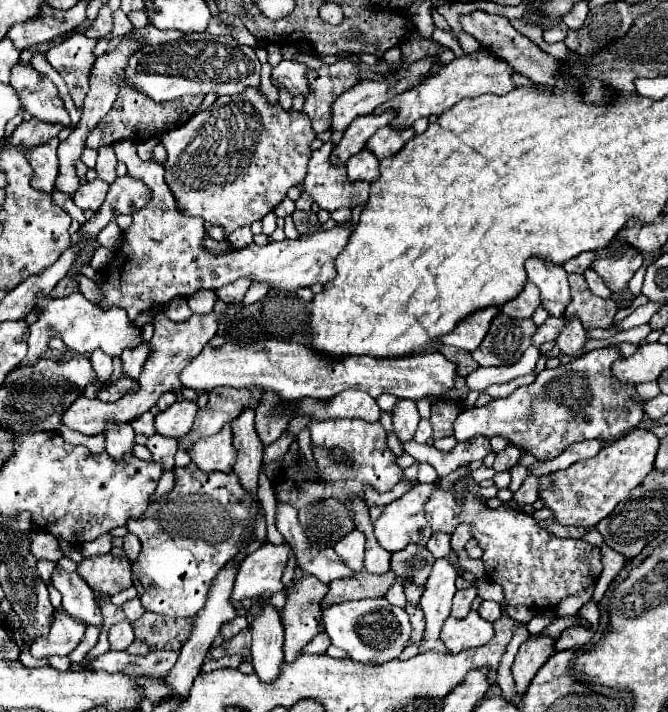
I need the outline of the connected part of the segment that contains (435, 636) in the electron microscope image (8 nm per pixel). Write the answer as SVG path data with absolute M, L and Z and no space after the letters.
M436 560L432 574L426 582L426 590L420 598L422 610L426 614L426 632L420 642L420 652L428 650L446 652L446 646L442 646L440 640L440 628L442 622L450 616L452 596L456 592L454 580L456 580L454 566L448 560Z

